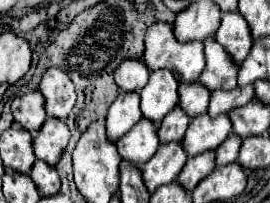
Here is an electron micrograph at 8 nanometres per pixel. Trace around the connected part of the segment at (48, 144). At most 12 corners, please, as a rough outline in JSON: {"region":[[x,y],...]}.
{"region":[[51,117],[33,137],[37,159],[57,165],[69,141],[65,121]]}

